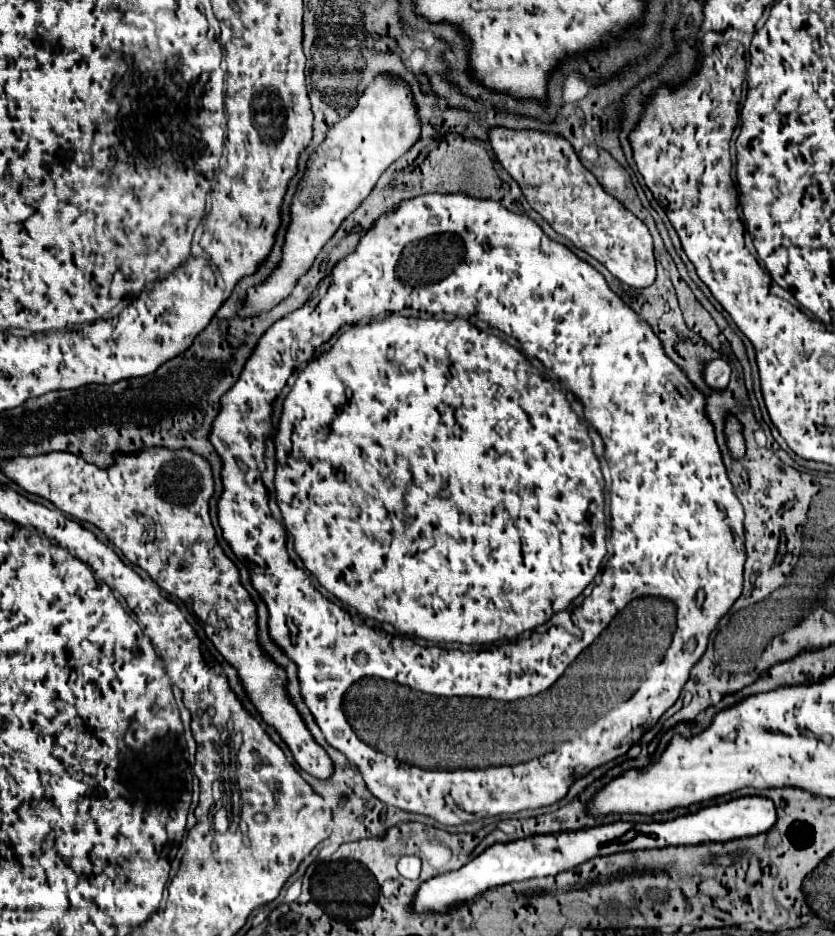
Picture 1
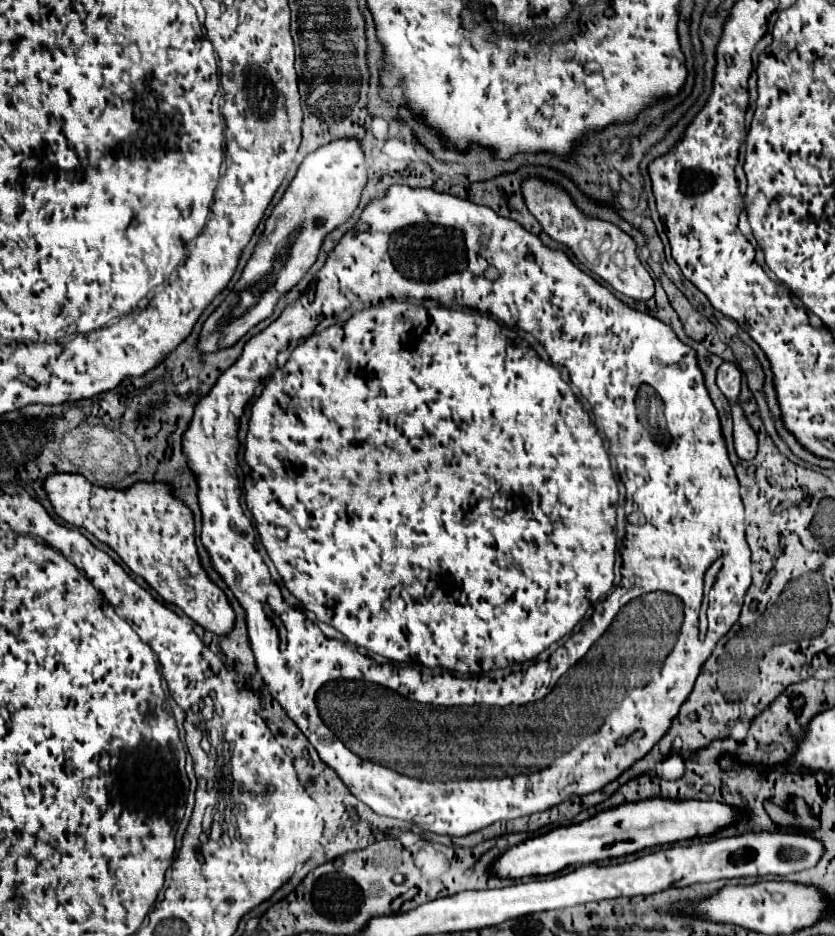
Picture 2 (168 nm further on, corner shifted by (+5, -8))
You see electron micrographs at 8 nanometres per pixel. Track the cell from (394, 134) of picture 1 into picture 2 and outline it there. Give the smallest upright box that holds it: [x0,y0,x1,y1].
[197,139,367,353]

